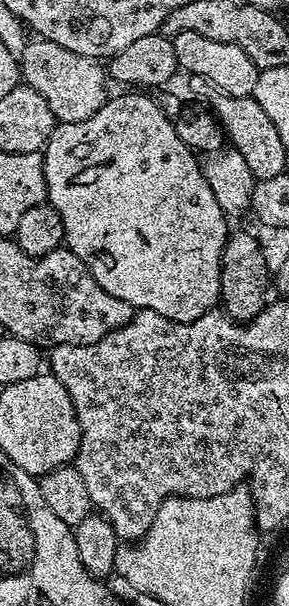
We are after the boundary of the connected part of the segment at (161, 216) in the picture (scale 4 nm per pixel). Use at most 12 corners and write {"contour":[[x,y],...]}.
{"contour":[[129,90],[45,143],[65,244],[175,322],[221,299],[231,228]]}

